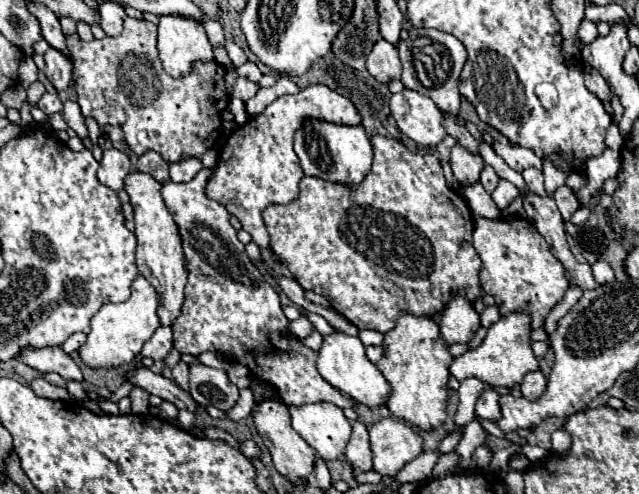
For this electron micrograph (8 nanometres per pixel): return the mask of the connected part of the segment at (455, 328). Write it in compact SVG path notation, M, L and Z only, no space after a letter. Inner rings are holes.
M454 295L440 321L442 341L448 345L468 343L478 327L480 327L480 315L476 313L474 305L462 295Z

